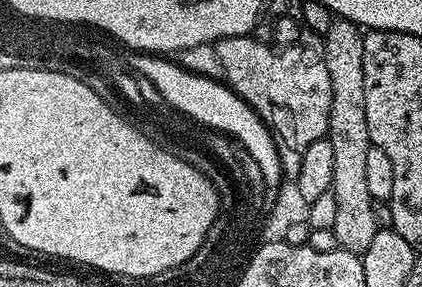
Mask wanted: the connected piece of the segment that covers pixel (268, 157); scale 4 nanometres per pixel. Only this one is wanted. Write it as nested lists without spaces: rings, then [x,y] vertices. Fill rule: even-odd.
[[[139,61],[139,65],[143,65],[143,73],[159,81],[159,89],[163,89],[162,100],[166,104],[169,103],[173,108],[188,113],[193,120],[208,125],[211,128],[208,130],[222,131],[230,135],[257,161],[257,166],[264,177],[275,177],[275,158],[279,155],[272,134],[260,121],[254,109],[242,101],[226,84],[207,85],[207,81],[195,81],[195,77],[183,77],[183,73],[175,73],[175,69],[167,69],[167,65],[158,65],[157,61]]]

